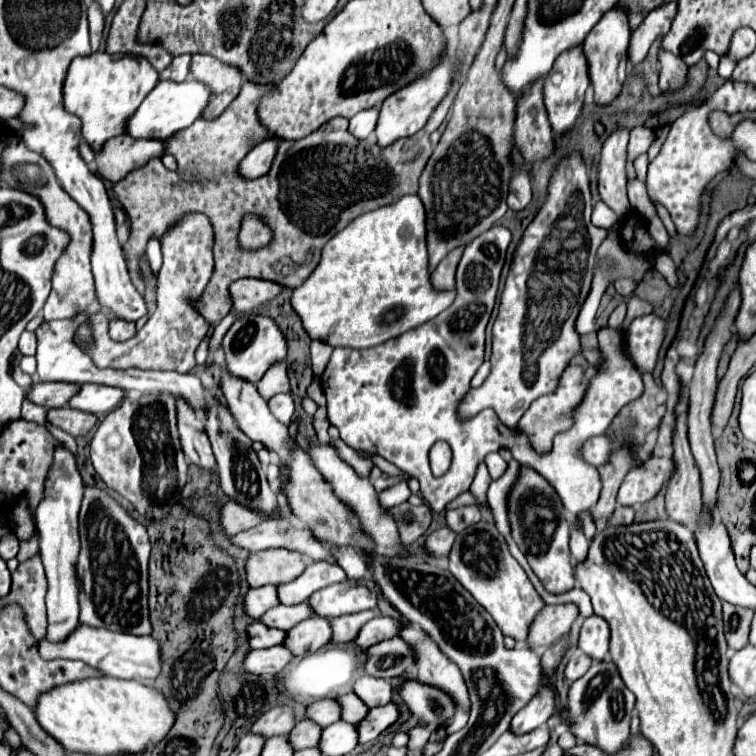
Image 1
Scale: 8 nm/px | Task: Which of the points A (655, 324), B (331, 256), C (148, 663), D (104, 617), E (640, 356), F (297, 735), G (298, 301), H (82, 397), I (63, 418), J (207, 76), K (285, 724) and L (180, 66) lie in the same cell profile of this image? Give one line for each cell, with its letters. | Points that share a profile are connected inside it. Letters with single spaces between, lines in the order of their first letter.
A E
B G
C
D
F
H
I
J
K
L

